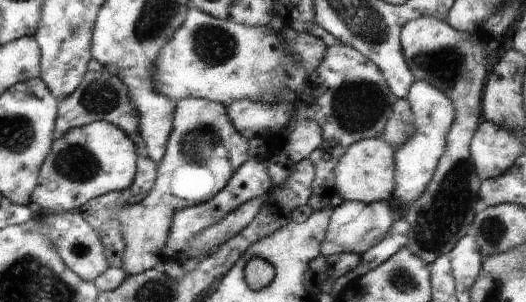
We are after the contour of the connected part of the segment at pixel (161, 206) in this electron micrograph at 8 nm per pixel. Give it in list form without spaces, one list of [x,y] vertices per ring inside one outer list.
[[[186,98],[176,102],[176,113],[173,115],[173,133],[169,138],[168,151],[163,160],[157,164],[157,178],[151,192],[134,206],[114,208],[112,218],[120,222],[120,234],[124,244],[122,266],[128,276],[141,274],[154,269],[157,262],[165,258],[165,246],[168,244],[174,214],[188,206],[210,201],[221,192],[233,179],[234,172],[249,160],[249,141],[244,139],[228,120],[227,108],[222,104],[205,99]]]

